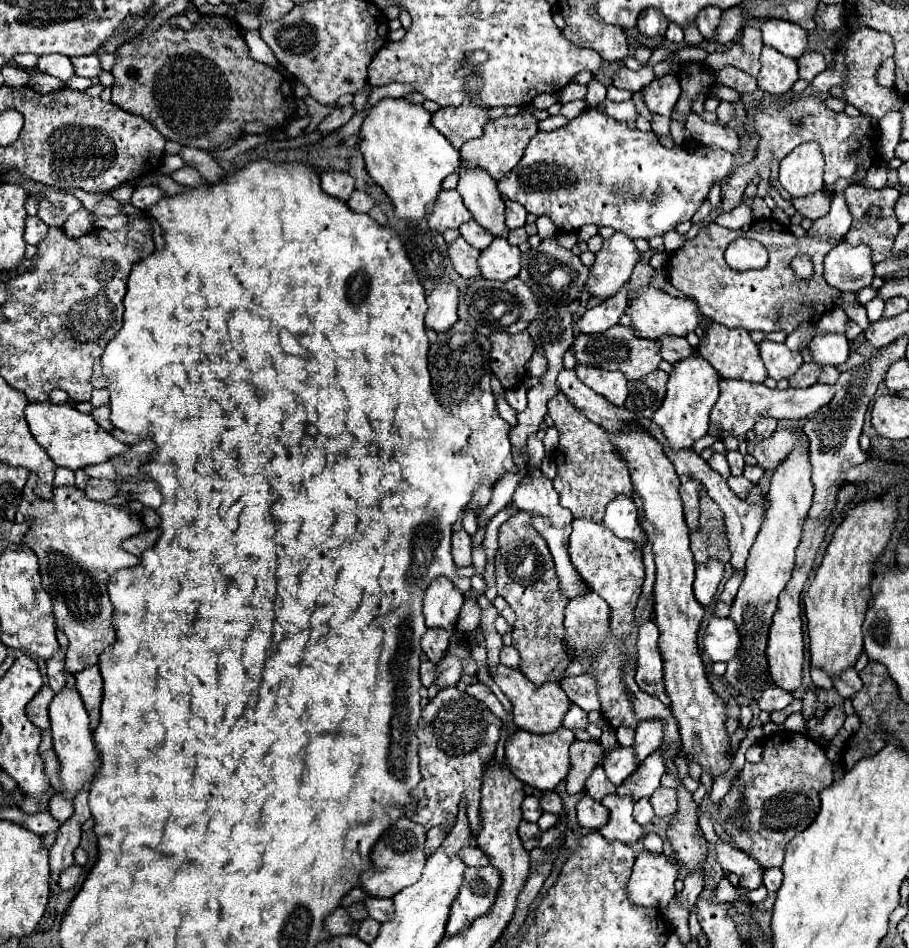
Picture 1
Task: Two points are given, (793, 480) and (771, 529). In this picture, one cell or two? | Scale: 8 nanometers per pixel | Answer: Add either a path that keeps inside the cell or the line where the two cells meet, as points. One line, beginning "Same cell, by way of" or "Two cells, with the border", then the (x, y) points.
Same cell, by way of (782, 505)

